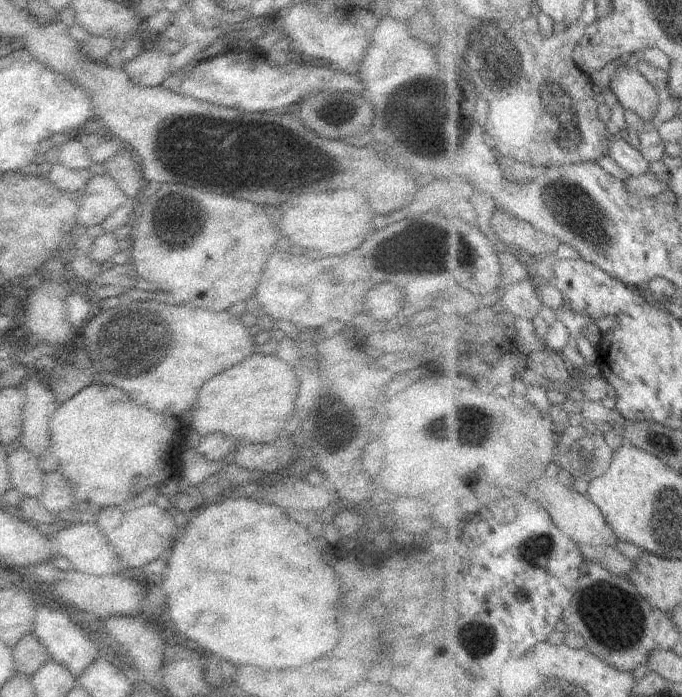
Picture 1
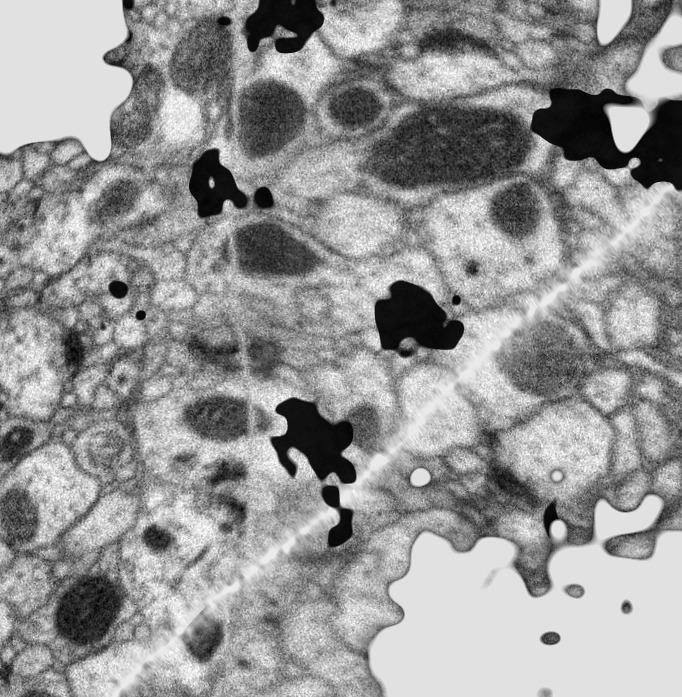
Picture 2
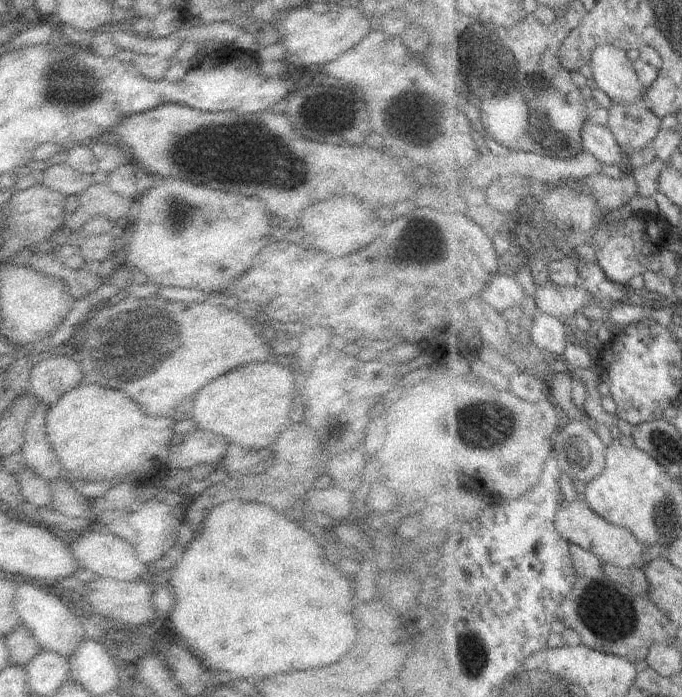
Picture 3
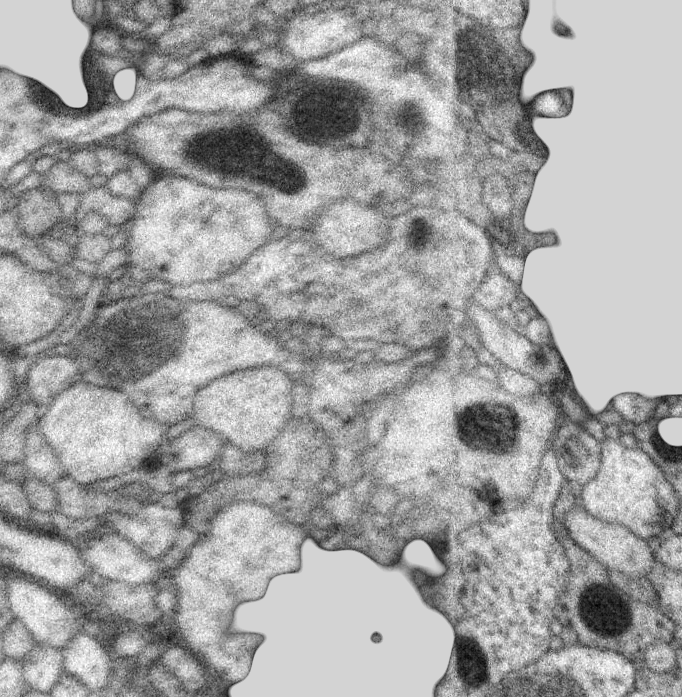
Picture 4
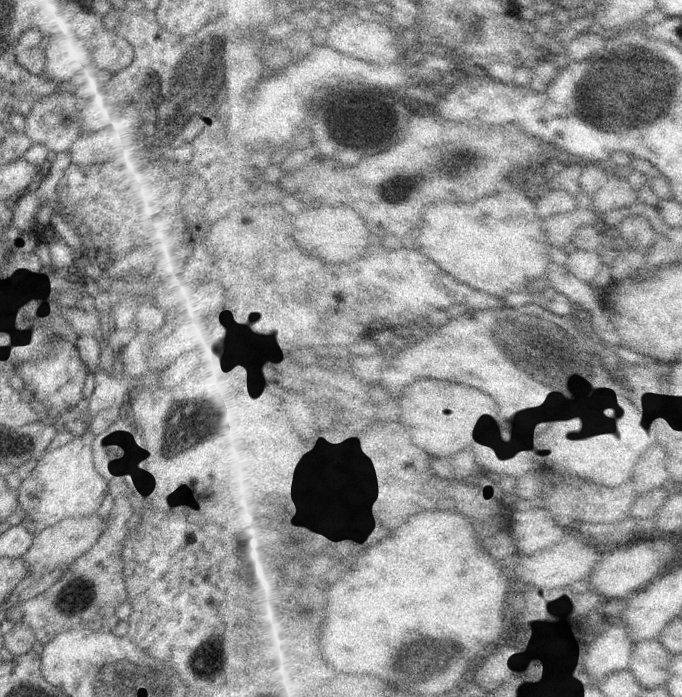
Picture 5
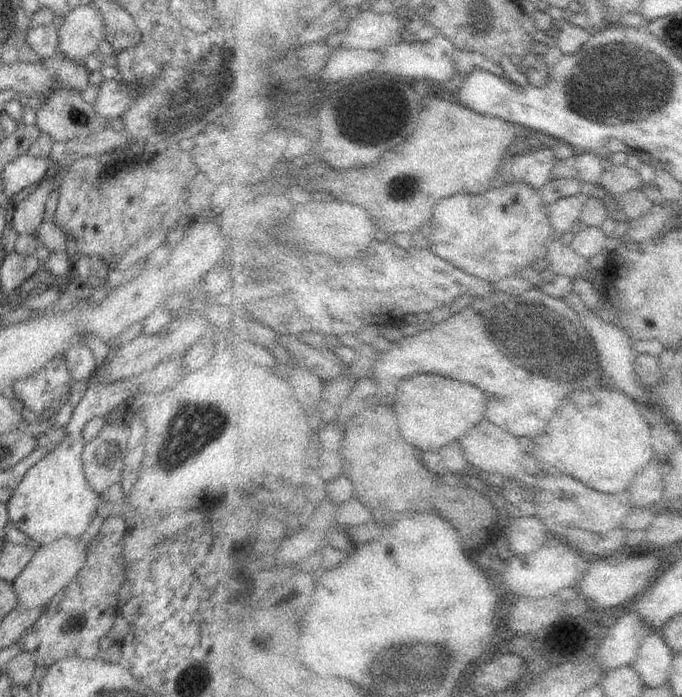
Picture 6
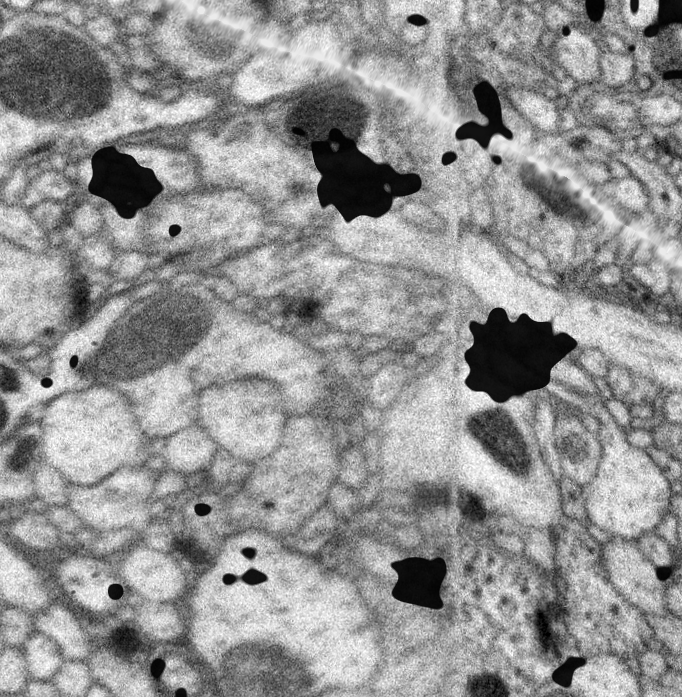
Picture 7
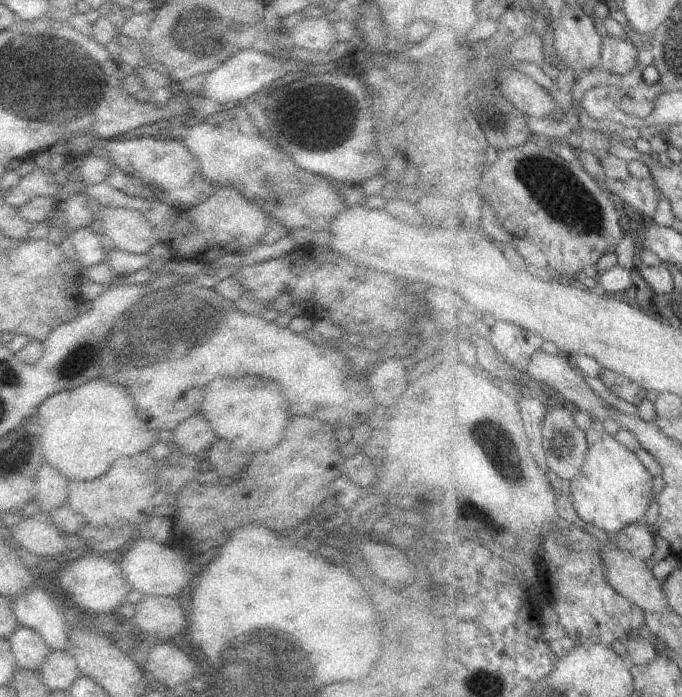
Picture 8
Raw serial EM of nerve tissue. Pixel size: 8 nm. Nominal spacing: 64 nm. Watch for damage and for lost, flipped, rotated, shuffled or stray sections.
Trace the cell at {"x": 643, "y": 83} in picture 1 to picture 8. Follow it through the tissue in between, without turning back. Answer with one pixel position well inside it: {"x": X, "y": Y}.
{"x": 577, "y": 43}

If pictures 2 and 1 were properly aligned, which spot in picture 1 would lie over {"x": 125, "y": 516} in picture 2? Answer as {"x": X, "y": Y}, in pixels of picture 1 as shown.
{"x": 566, "y": 522}

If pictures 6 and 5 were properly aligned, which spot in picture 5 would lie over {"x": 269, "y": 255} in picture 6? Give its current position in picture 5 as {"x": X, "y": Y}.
{"x": 270, "y": 270}

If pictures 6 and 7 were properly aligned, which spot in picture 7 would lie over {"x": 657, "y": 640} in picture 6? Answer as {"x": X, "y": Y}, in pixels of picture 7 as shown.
{"x": 42, "y": 640}

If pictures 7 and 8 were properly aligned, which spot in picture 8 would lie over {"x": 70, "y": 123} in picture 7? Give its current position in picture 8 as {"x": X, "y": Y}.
{"x": 72, "y": 125}

